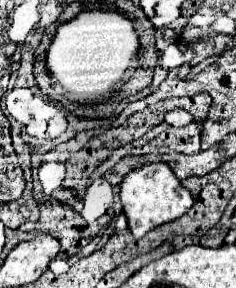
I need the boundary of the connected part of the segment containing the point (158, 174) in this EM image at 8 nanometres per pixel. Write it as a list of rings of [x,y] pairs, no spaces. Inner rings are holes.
[[[165,162],[145,164],[137,170],[131,170],[121,182],[119,196],[121,196],[121,204],[123,204],[123,214],[129,220],[129,230],[133,232],[135,238],[143,238],[153,228],[157,228],[165,222],[177,220],[193,206],[193,198],[191,198],[189,190],[175,178],[173,170]]]

